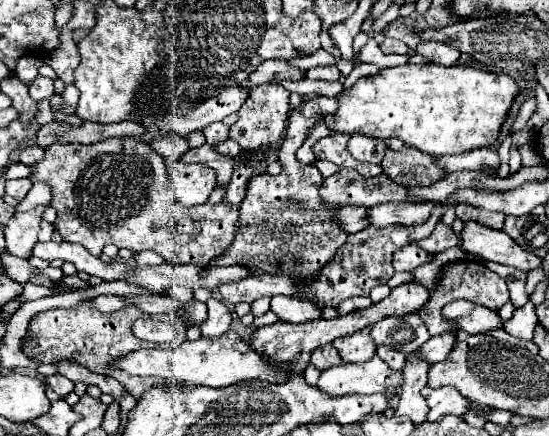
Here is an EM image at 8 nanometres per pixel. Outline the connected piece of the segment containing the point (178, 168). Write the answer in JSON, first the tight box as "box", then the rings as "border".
{"box":[166,160,216,206],"border":[[[166,160],[168,178],[182,206],[204,204],[216,186],[216,172],[206,164],[184,164]]]}

